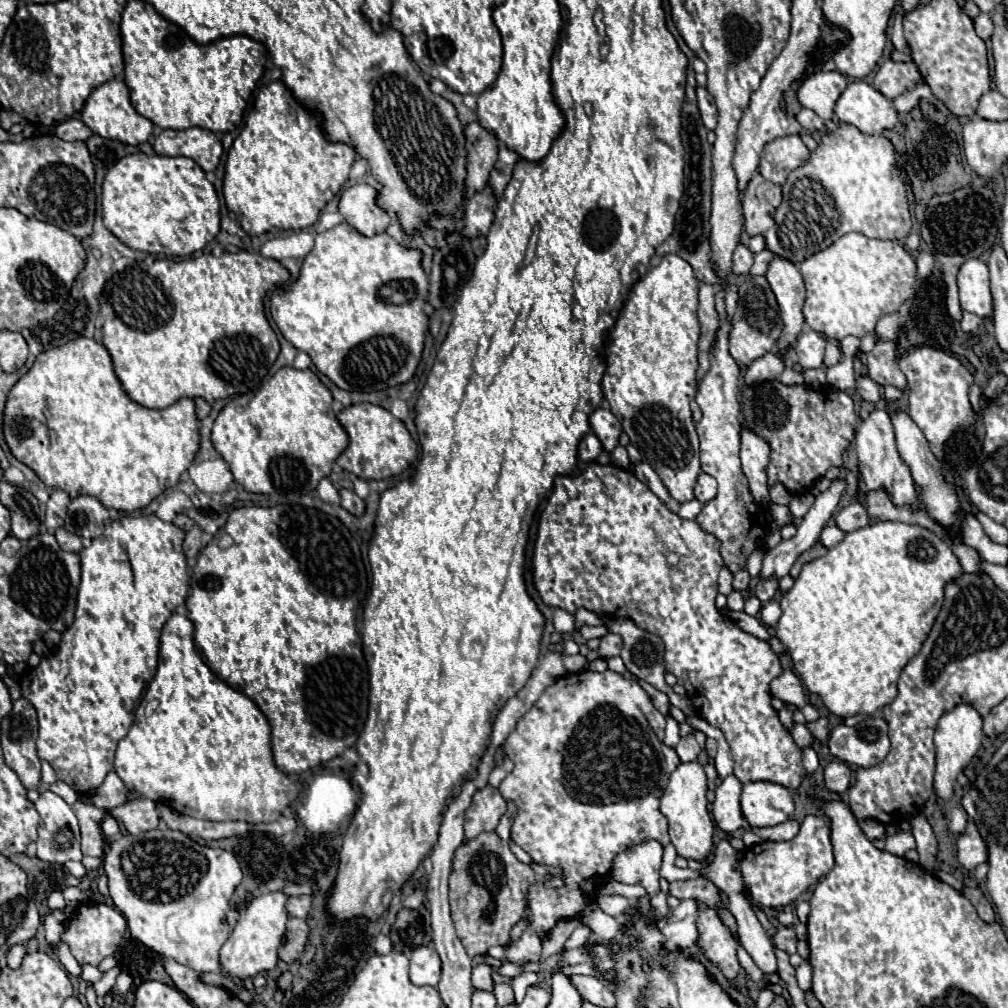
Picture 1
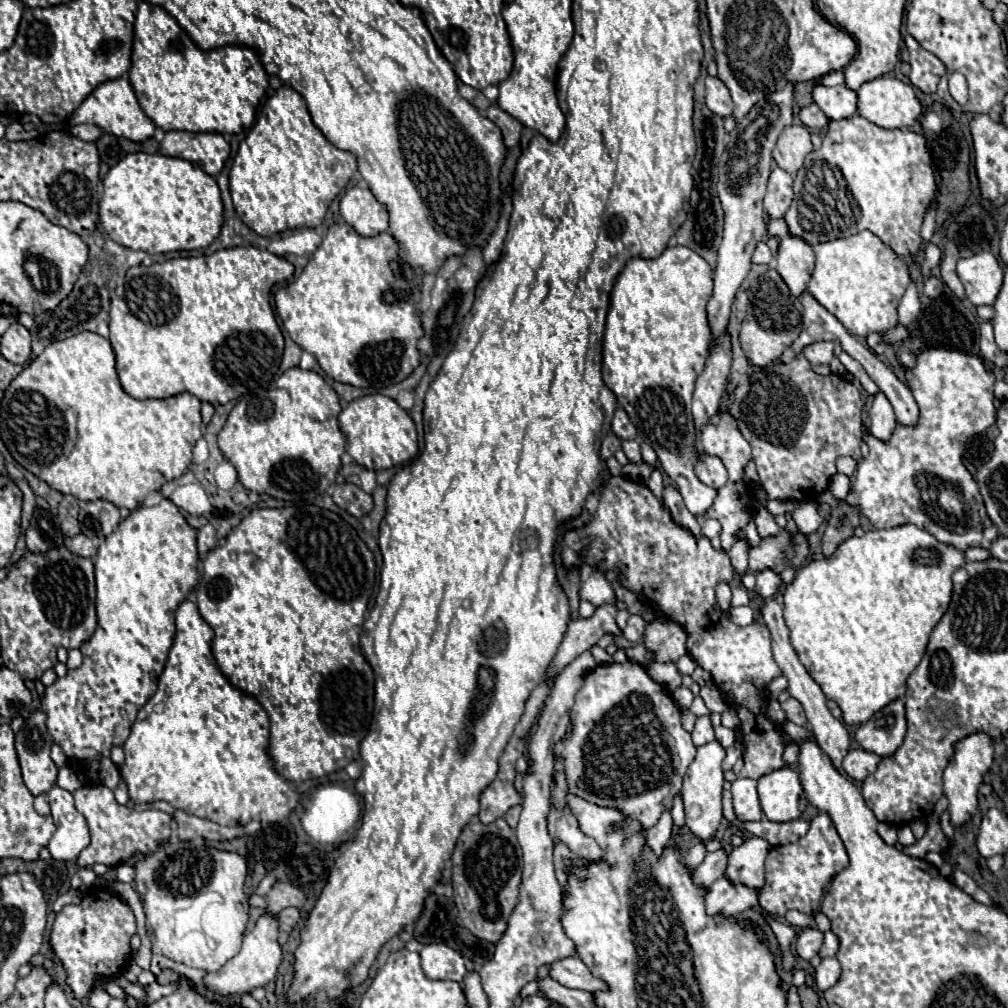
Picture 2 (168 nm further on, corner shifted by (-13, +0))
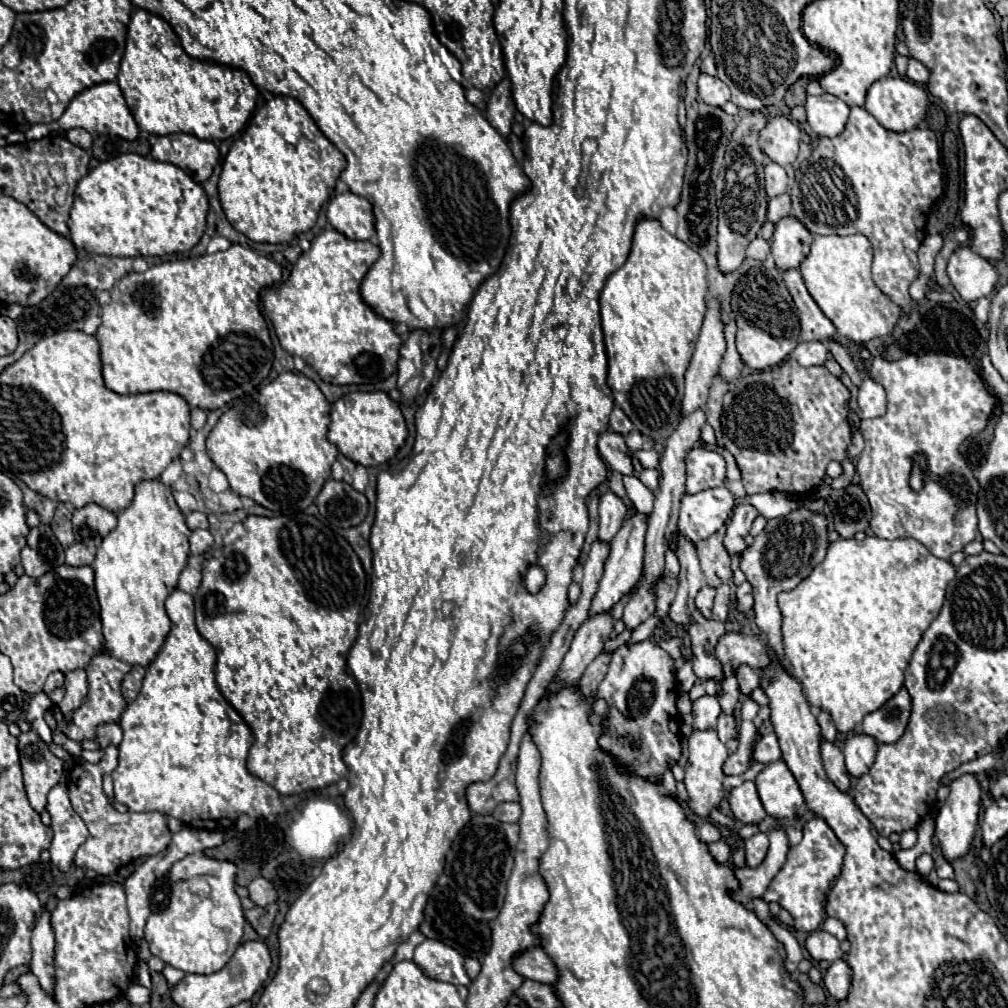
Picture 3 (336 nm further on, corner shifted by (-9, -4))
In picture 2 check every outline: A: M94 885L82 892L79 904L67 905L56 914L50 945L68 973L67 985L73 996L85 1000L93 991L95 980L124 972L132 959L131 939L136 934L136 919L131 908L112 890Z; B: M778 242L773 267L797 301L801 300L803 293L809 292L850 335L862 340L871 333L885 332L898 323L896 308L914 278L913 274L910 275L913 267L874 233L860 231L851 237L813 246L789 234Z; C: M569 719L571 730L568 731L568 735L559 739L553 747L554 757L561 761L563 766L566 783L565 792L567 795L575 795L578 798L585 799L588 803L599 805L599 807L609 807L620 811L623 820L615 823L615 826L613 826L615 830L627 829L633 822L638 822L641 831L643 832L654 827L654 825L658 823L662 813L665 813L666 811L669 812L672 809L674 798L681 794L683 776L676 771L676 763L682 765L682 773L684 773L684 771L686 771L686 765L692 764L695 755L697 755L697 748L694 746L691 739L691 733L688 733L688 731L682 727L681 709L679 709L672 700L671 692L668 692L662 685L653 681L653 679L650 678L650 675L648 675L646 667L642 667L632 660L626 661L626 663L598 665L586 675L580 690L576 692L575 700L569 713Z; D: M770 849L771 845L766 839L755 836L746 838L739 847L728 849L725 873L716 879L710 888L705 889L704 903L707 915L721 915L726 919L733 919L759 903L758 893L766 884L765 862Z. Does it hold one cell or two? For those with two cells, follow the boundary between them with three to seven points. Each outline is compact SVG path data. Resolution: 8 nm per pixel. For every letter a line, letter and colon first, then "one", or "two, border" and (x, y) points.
A: one
B: two, border (813, 246), (814, 266), (807, 283), (807, 291)
C: one
D: two, border (723, 876), (725, 875), (733, 883), (742, 883), (745, 886), (752, 887), (757, 893)

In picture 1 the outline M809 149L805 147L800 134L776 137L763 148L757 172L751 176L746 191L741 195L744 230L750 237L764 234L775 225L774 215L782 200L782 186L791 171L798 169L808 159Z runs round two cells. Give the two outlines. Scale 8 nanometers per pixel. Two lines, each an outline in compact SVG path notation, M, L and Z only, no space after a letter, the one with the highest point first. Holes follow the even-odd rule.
M800 134L776 137L763 148L757 172L783 186L791 171L805 163L809 152Z
M755 172L741 195L744 230L750 237L764 234L775 225L774 215L782 200L782 186Z

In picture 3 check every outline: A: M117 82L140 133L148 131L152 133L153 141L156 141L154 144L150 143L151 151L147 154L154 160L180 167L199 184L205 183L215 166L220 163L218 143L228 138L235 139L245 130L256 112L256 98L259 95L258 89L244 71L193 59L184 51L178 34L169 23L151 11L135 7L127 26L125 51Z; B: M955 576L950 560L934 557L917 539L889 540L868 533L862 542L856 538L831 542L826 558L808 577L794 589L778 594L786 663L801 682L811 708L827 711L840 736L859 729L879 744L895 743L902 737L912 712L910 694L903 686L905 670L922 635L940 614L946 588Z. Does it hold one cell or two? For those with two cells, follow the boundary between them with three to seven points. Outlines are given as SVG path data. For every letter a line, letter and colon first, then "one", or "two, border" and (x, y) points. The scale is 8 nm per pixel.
A: two, border (153, 137), (163, 134), (187, 132), (199, 138), (217, 143)
B: two, border (903, 686), (880, 706), (869, 712), (861, 720), (859, 728)

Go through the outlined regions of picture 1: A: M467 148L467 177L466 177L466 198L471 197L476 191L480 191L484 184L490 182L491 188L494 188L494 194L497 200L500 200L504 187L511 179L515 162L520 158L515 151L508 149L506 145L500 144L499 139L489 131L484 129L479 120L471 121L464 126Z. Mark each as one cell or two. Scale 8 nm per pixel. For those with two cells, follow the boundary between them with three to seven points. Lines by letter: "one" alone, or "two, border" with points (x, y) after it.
A: two, border (500, 144), (497, 150), (497, 158), (488, 174), (489, 181)

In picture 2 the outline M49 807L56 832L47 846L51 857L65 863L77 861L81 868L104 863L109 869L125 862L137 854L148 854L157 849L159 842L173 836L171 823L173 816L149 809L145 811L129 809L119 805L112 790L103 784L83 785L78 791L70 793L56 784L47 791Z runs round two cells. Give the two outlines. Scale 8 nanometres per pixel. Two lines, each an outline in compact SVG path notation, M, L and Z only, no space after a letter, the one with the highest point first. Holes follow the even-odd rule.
M103 784L83 785L78 791L72 793L74 796L76 809L84 815L89 827L90 842L84 851L80 852L77 859L81 868L91 867L96 863L104 863L109 869L125 862L137 854L148 854L157 849L159 842L167 840L173 836L171 823L173 816L149 809L145 811L129 809L126 805L119 805L112 790Z
M56 784L47 791L56 832L47 846L51 857L65 863L77 861L90 842L89 827L84 815L76 809L74 796Z

